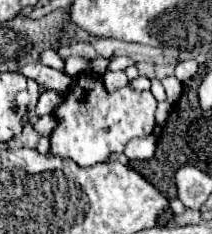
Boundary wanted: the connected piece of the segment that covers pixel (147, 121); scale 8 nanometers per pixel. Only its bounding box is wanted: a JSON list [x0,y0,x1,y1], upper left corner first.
[51,73,157,167]

